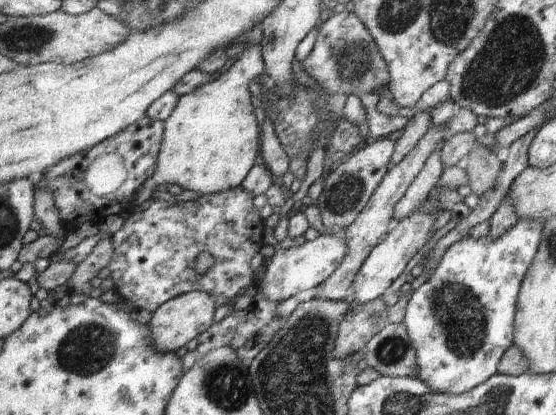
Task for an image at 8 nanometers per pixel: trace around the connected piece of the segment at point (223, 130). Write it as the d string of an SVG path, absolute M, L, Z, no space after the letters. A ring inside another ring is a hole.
M256 24L245 33L247 48L232 66L221 76L198 86L190 93L184 94L178 100L172 115L164 121L165 134L158 156L158 163L154 175L151 177L154 185L177 184L184 189L214 195L230 188L242 186L258 159L258 143L260 143L260 127L254 115L250 83L257 81L258 75L265 73L265 59L263 56L263 27Z

